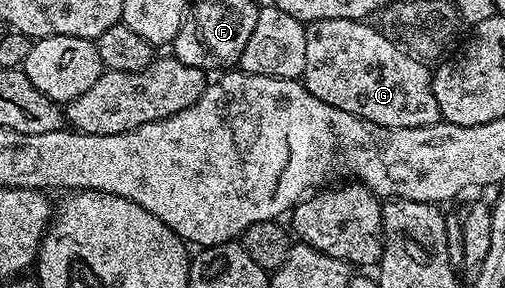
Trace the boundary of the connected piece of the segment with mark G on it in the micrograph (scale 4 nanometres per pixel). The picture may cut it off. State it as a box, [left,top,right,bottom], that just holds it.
[304,19,441,127]

